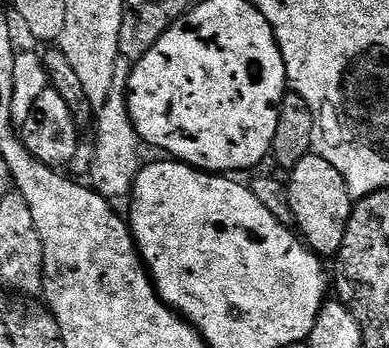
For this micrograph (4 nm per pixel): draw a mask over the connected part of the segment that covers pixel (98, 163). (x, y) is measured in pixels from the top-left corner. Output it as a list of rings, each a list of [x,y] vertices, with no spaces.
[[[119,58],[115,66],[113,89],[109,89],[105,105],[97,109],[97,118],[93,123],[93,131],[96,131],[96,135],[93,136],[95,160],[91,166],[89,183],[98,195],[108,201],[126,200],[130,196],[141,166],[139,155],[135,152],[135,143],[137,144],[135,126],[127,108],[127,77],[131,74],[132,66],[132,60]]]

